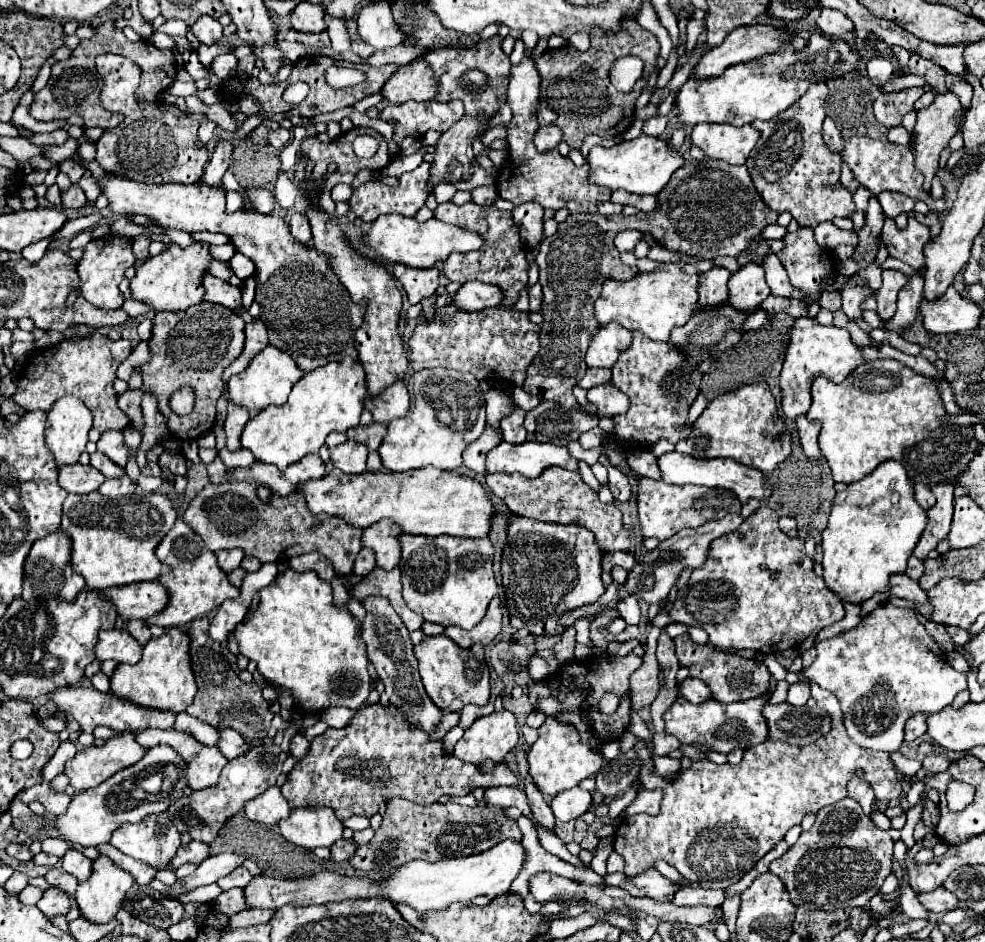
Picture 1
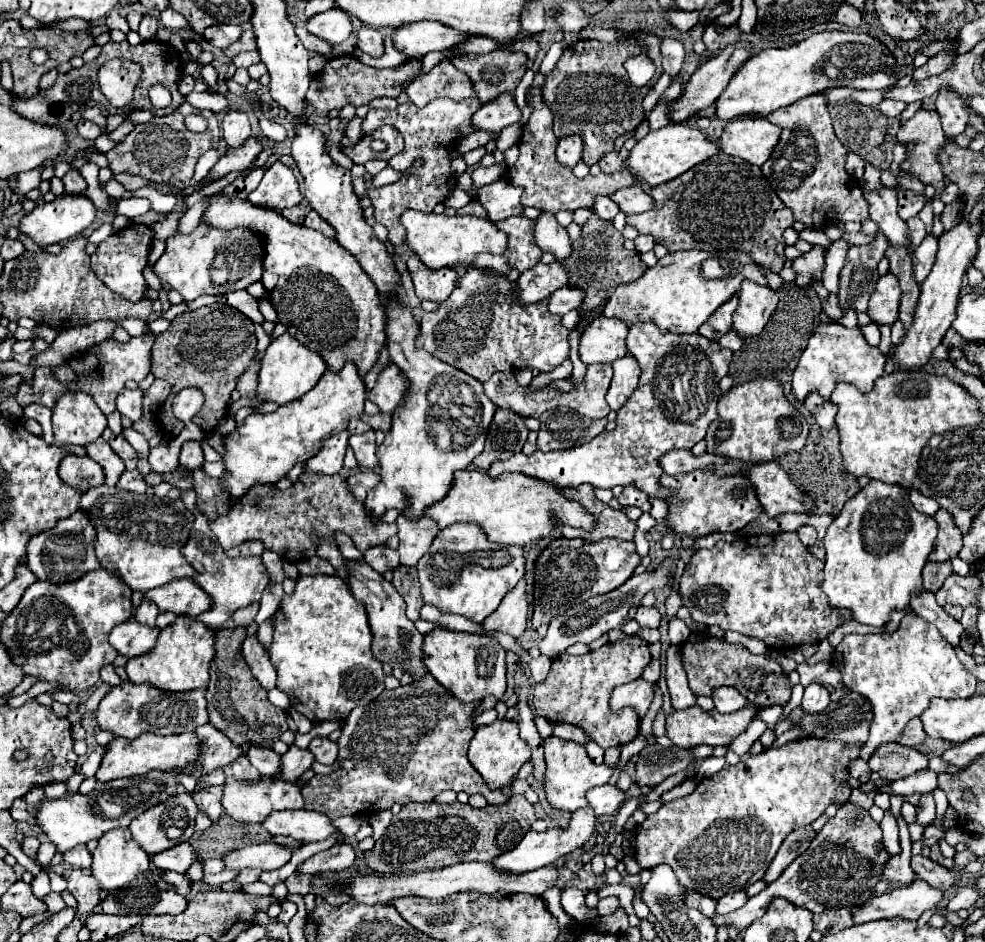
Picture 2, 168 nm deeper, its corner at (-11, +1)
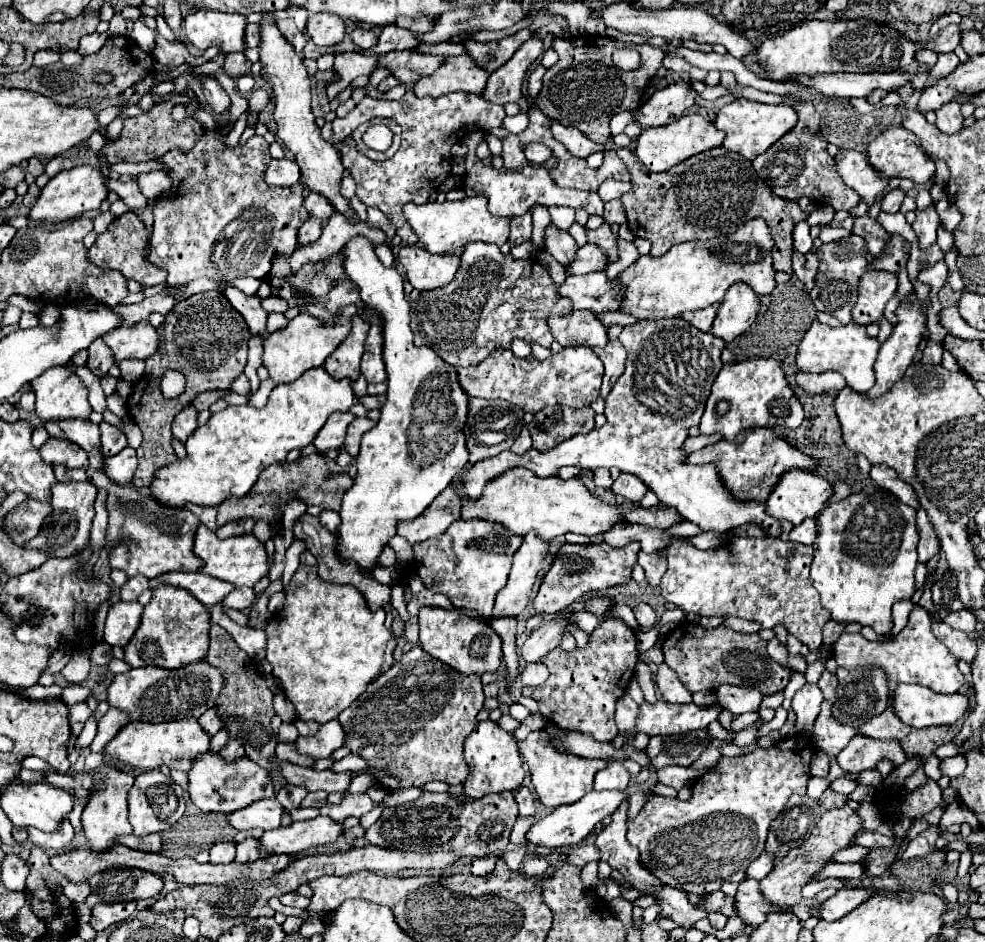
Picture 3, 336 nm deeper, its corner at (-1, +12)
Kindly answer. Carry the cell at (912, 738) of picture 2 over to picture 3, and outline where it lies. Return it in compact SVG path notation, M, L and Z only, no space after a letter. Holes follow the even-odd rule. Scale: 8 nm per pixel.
M887 709L885 713L873 717L871 721L863 723L859 727L859 733L865 735L865 737L873 737L873 739L895 739L895 741L901 741L909 735L911 727L909 725L903 725L903 721L899 721L899 717Z

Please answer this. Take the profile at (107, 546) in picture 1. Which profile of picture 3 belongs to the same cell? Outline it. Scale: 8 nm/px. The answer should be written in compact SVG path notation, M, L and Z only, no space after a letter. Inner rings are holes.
M93 467L87 469L87 475L95 487L103 487L109 491L107 543L121 539L121 545L117 547L109 545L111 567L125 571L129 577L145 575L147 579L155 579L171 571L199 571L203 567L203 561L193 553L199 517L195 517L189 509L165 507L149 495L149 489L117 485L115 481L109 481L103 473L99 473Z

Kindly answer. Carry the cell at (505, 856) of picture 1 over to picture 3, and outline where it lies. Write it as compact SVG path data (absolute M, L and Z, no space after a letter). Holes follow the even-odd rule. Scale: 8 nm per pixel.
M591 791L585 797L581 797L577 803L561 805L541 821L537 821L529 833L527 841L531 845L543 845L543 847L569 847L585 841L585 837L593 831L597 823L601 823L607 815L613 815L623 801L629 799L629 791Z

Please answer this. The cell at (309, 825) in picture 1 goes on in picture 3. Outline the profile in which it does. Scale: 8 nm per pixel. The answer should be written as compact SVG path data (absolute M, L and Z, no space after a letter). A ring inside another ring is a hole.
M263 799L263 801L255 801L255 805L247 805L239 809L239 813L229 813L227 821L237 831L247 831L247 829L271 831L281 827L283 813L285 809L279 805L279 801Z

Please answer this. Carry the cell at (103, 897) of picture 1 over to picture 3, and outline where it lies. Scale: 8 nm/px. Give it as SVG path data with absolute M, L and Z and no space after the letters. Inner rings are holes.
M103 765L101 769L95 771L93 781L91 781L91 787L95 787L95 789L91 791L91 797L89 797L83 817L81 817L85 837L91 843L93 851L105 851L107 847L111 847L115 843L115 837L133 833L133 829L127 821L127 793L129 793L133 781L135 781L135 777L115 769L113 765Z

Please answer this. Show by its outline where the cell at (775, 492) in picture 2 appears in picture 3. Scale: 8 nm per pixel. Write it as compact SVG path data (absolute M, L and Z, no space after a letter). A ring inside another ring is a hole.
M793 469L781 477L771 497L767 499L767 513L791 525L803 519L815 519L833 495L833 485L821 477Z

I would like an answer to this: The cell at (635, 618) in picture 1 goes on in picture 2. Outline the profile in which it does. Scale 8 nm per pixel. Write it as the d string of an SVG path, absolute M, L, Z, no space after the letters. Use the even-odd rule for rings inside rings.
M639 606L635 620L639 622L641 628L657 628L661 622L661 614L657 612L657 608L647 608L647 606Z

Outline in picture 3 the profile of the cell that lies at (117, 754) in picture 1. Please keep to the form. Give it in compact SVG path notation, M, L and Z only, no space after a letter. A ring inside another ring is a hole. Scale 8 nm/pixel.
M187 717L183 721L171 721L171 723L145 723L145 721L133 721L125 725L115 739L111 739L105 747L109 755L119 757L121 761L139 767L139 769L159 769L161 765L167 765L171 769L187 771L193 763L193 757L197 753L205 753L211 747L211 735L203 731L197 717Z

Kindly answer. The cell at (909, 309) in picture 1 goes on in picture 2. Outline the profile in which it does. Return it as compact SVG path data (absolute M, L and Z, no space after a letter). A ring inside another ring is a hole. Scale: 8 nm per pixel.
M927 234L925 240L913 252L913 278L917 284L921 284L929 276L931 266L935 262L935 252L937 252L937 238Z

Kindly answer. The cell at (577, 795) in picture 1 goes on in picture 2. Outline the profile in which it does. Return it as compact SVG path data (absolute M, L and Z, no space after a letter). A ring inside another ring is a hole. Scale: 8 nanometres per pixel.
M605 784L605 786L591 788L587 800L593 812L597 812L597 818L603 818L617 812L617 808L625 802L625 792L621 792L617 786Z

